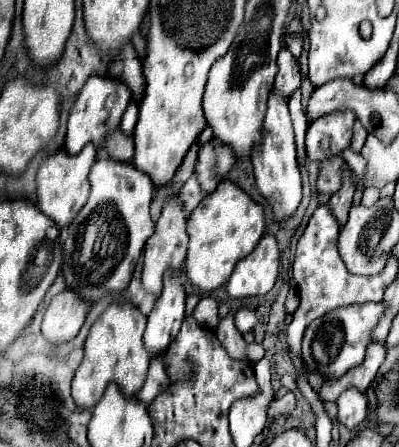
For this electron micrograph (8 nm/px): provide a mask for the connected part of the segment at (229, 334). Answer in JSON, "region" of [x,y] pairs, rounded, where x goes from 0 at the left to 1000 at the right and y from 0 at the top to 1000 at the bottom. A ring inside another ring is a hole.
{"region":[[[569,700],[569,709],[559,709],[539,736],[549,767],[564,776],[564,785],[584,799],[584,803],[619,803],[619,808],[649,808],[649,799],[664,794],[659,772],[634,767],[634,772],[614,772],[609,754],[599,749],[599,740],[584,727],[584,700]]]}

